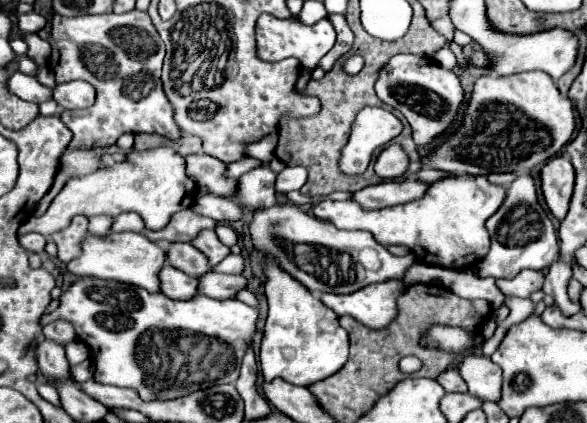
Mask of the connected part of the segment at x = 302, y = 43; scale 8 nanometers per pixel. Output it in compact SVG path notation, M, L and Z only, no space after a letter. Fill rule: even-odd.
M296 18L282 20L282 44L266 44L274 56L260 56L266 62L278 62L284 58L298 58L304 70L318 66L320 58L334 46L336 32L328 18L322 18L314 26L300 24Z

